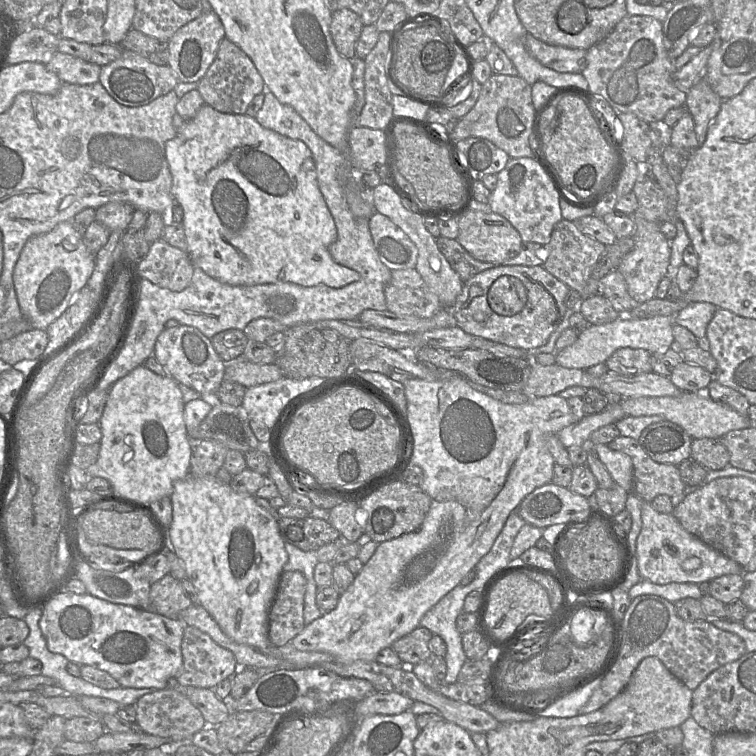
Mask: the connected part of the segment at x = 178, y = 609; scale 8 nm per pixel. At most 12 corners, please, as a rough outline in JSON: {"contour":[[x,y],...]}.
{"contour":[[170,574],[151,584],[150,610],[169,619],[193,604]]}

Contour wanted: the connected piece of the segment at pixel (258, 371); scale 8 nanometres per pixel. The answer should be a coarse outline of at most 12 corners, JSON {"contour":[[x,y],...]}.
{"contour":[[240,355],[224,361],[225,379],[246,388],[283,377],[272,364]]}

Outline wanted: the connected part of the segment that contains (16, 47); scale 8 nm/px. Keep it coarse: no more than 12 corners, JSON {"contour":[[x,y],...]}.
{"contour":[[34,25],[11,44],[8,64],[44,65],[60,35]]}

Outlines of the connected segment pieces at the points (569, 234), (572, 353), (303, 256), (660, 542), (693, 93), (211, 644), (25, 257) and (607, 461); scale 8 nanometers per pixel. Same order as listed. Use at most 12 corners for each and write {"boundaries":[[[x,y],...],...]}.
{"boundaries":[[[574,222],[554,226],[543,267],[581,299],[600,293],[591,273],[606,245]],[[671,316],[589,325],[556,364],[586,370],[617,349],[676,347]],[[205,103],[166,142],[193,265],[341,288],[303,141]],[[642,502],[641,579],[664,585],[742,574],[734,560]],[[704,79],[687,90],[698,147],[723,101]],[[185,627],[181,685],[214,688],[235,673],[233,653]],[[73,220],[27,240],[14,267],[20,310],[46,329],[96,256]],[[607,444],[594,449],[614,482],[628,493],[633,462]]]}

